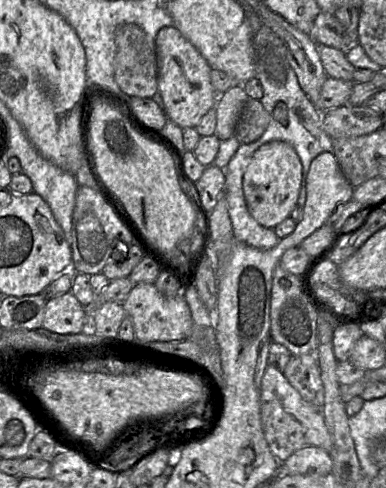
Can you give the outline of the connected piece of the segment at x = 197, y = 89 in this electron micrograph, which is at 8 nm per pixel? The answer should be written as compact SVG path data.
M174 26L163 27L155 38L158 68L158 91L164 102L164 114L182 129L195 128L202 117L215 107L218 95L215 92L210 72L212 68L200 52Z

